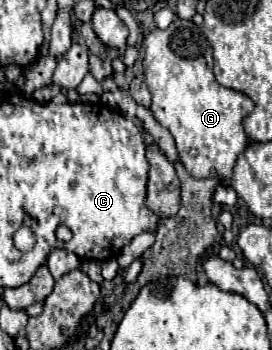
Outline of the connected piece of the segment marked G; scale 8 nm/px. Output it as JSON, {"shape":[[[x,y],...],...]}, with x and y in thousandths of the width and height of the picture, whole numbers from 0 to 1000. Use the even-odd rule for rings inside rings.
{"shape":[[[640,54],[618,83],[559,83],[529,117],[529,226],[559,266],[551,317],[566,340],[610,363],[662,443],[662,460],[721,511],[743,506],[853,506],[875,443],[912,414],[890,340],[926,323],[934,294],[882,260],[816,249],[779,209],[779,140],[743,83],[713,60]],[[721,420],[728,443],[699,449],[699,426]]]}

